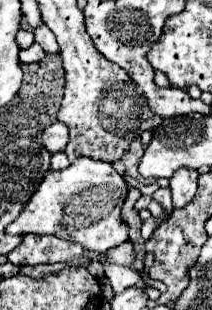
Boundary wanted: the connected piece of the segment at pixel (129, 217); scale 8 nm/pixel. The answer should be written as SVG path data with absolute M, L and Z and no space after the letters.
M130 187L128 191L128 197L124 201L124 209L122 209L121 217L122 221L130 227L130 241L134 243L134 249L136 249L136 261L134 261L134 267L136 271L142 271L142 261L144 261L144 239L141 236L141 227L143 220L139 216L139 212L134 209L134 203L140 199L140 191L136 187Z

